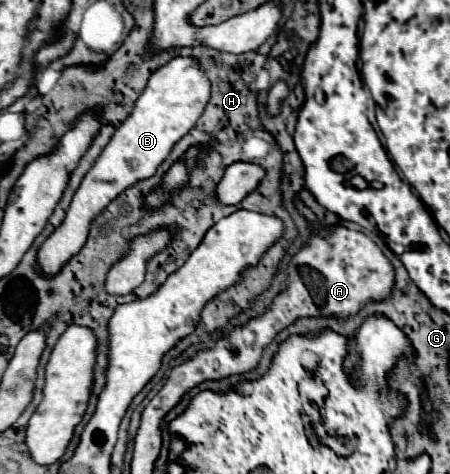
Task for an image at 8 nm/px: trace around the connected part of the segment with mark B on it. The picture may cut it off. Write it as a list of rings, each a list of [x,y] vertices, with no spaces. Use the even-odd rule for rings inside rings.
[[[177,56],[169,64],[161,66],[151,78],[143,94],[137,98],[129,118],[115,130],[109,144],[103,148],[101,156],[95,160],[91,170],[85,174],[73,202],[67,210],[65,220],[55,228],[55,232],[37,250],[37,274],[53,278],[61,272],[61,266],[69,262],[85,246],[91,222],[129,186],[139,180],[151,178],[159,164],[169,156],[171,148],[197,124],[199,116],[209,102],[211,84],[205,72],[199,68],[195,58]]]

